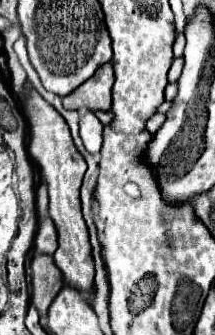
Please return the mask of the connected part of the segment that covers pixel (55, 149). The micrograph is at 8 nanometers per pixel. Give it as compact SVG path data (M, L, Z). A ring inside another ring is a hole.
M25 83L25 91L29 97L29 105L27 105L27 119L31 129L29 153L45 173L47 187L49 187L49 217L53 219L59 233L59 249L55 251L53 259L55 265L61 269L65 283L79 289L81 295L89 299L95 293L95 261L93 261L89 231L81 215L81 201L79 201L79 189L81 189L83 175L87 171L87 163L79 155L77 147L73 145L69 127L61 119L61 115L57 115L57 111L53 111L53 107L49 107L49 103L41 99L41 95L37 95L31 83Z

